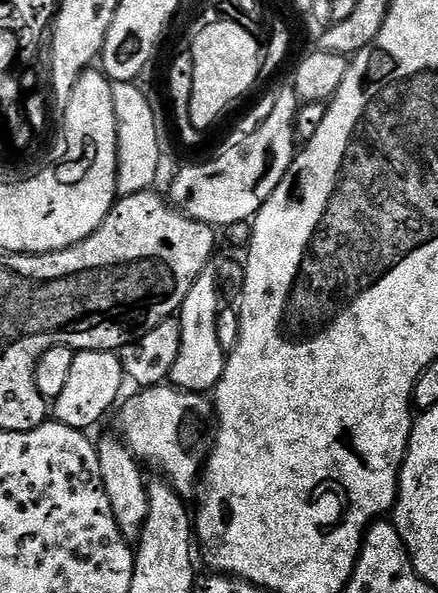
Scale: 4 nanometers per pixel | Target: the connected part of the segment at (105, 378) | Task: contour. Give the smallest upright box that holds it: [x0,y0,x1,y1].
[51,350,126,431]

